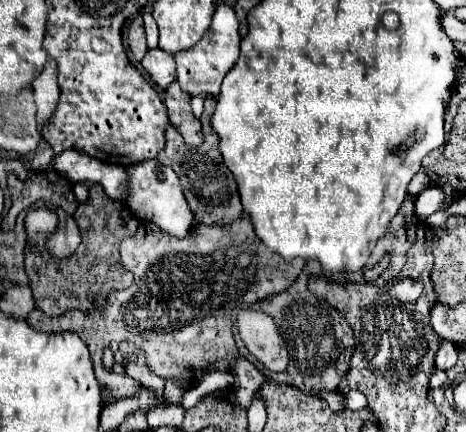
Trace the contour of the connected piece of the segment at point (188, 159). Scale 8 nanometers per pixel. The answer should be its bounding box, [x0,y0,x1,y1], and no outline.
[161,98,245,226]

